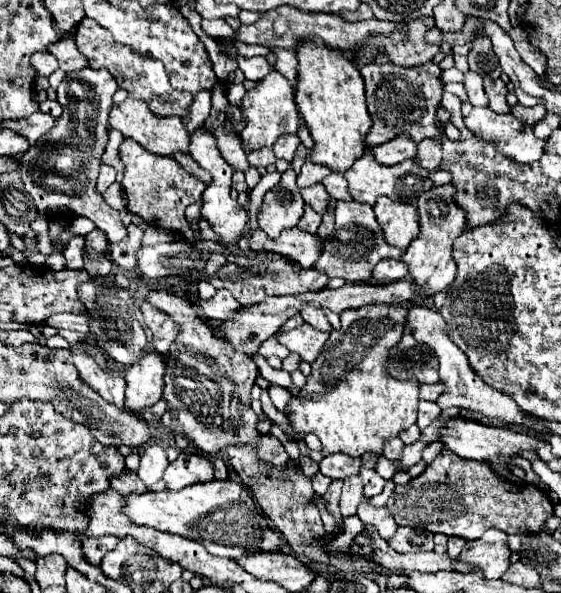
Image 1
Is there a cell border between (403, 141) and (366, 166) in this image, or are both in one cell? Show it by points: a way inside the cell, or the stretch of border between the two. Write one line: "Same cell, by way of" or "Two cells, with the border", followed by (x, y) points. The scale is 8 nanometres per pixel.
Two cells, with the border (371, 149), (371, 151), (374, 153), (375, 159), (384, 166), (393, 166), (394, 164), (399, 164), (403, 161), (414, 159), (415, 157), (417, 157)

